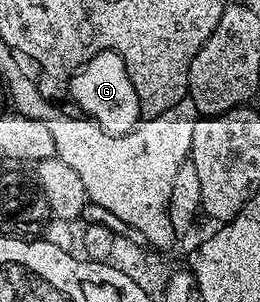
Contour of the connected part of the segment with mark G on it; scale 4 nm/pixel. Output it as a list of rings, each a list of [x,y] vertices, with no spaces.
[[[113,50],[96,53],[85,66],[79,68],[68,84],[69,97],[89,119],[92,119],[104,133],[110,136],[129,134],[139,125],[142,115],[138,104],[138,94],[130,83],[125,62]]]

